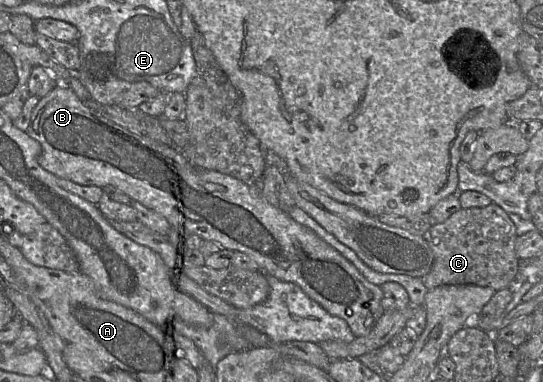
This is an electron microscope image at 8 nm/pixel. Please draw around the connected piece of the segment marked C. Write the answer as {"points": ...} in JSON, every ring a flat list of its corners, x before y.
{"points":[[491,203,483,208,461,208,446,221,434,224,423,236,433,253,434,261,428,274,423,276,422,282,428,290,443,285,476,285,502,290,513,287,520,279,521,261,515,249,517,232,509,215,498,205]]}

